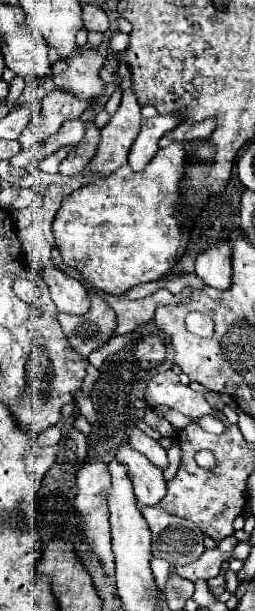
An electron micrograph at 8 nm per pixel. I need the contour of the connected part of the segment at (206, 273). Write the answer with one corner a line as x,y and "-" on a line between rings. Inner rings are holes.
219,245
199,253
195,259
195,273
205,281
205,285
225,291
231,281
231,249

